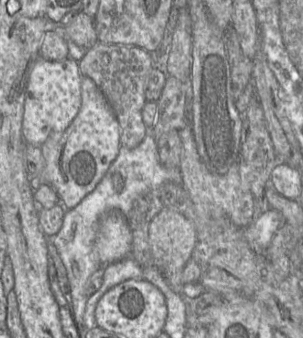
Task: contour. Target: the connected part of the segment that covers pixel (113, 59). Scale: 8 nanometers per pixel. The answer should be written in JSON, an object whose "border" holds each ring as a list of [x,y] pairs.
{"border":[[[97,41],[78,61],[81,75],[91,78],[111,105],[121,131],[121,145],[137,147],[146,137],[149,128],[143,121],[142,109],[147,101],[145,83],[153,66],[153,56],[146,50],[119,44]]]}

